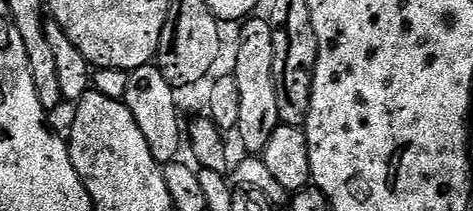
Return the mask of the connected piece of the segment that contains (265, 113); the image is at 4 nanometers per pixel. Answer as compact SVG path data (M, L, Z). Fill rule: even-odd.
M254 17L248 18L242 27L243 32L238 32L237 35L240 52L237 54L237 63L233 66L241 97L237 136L247 150L244 152L262 153L265 145L269 145L269 137L273 137L273 133L281 126L277 109L277 85L273 77L273 29L268 20Z

